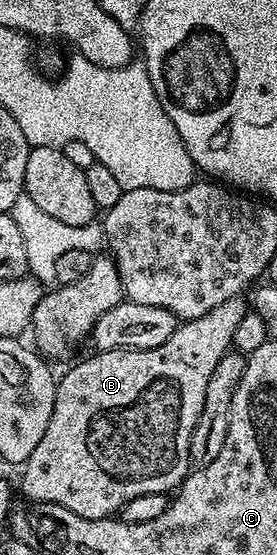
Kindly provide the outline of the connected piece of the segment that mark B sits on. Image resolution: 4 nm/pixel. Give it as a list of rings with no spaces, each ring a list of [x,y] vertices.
[[[241,296],[233,297],[220,303],[220,307],[212,307],[208,315],[182,321],[160,347],[94,351],[63,377],[61,374],[54,390],[52,419],[48,419],[43,437],[21,470],[25,498],[68,507],[68,511],[76,511],[84,519],[100,519],[114,517],[137,496],[177,490],[192,469],[192,431],[204,407],[208,379],[212,379],[216,363],[231,352],[236,327],[240,327],[240,319],[248,311],[247,302],[245,305],[242,300]]]

